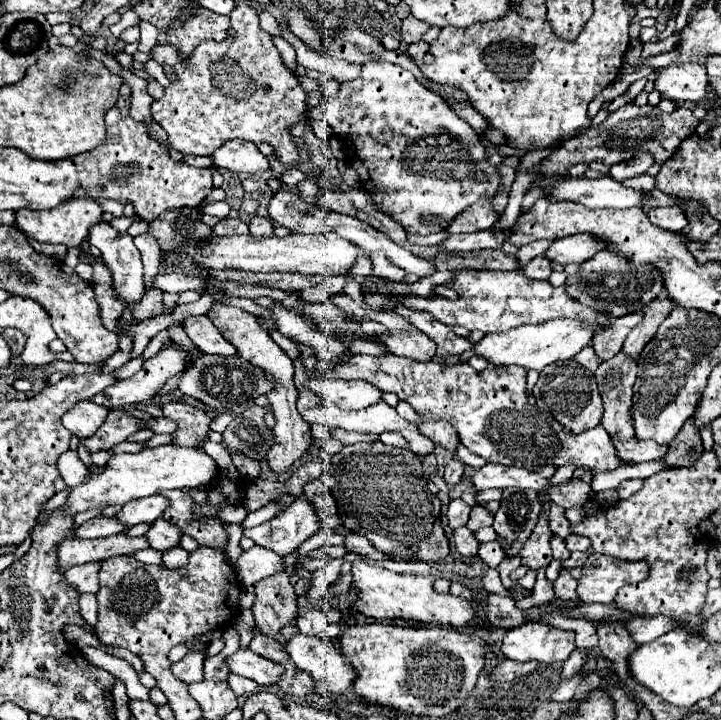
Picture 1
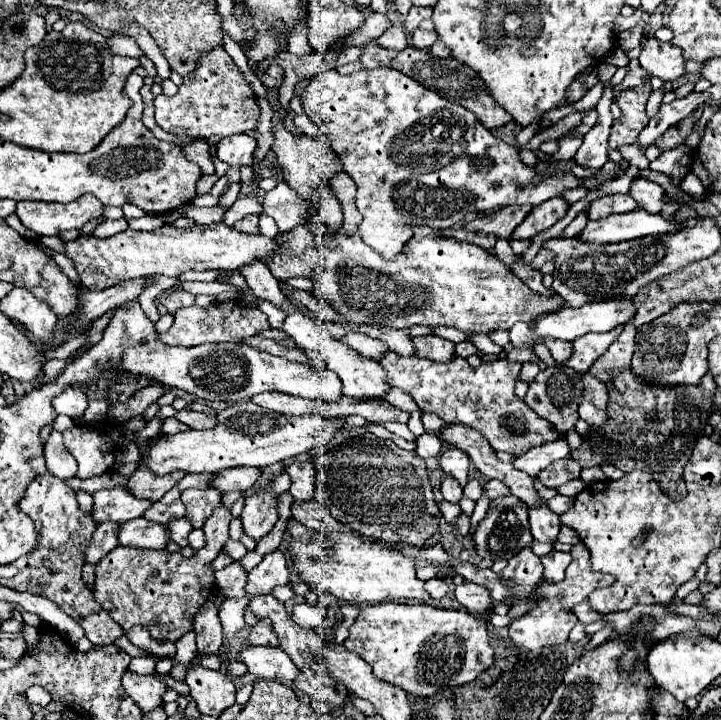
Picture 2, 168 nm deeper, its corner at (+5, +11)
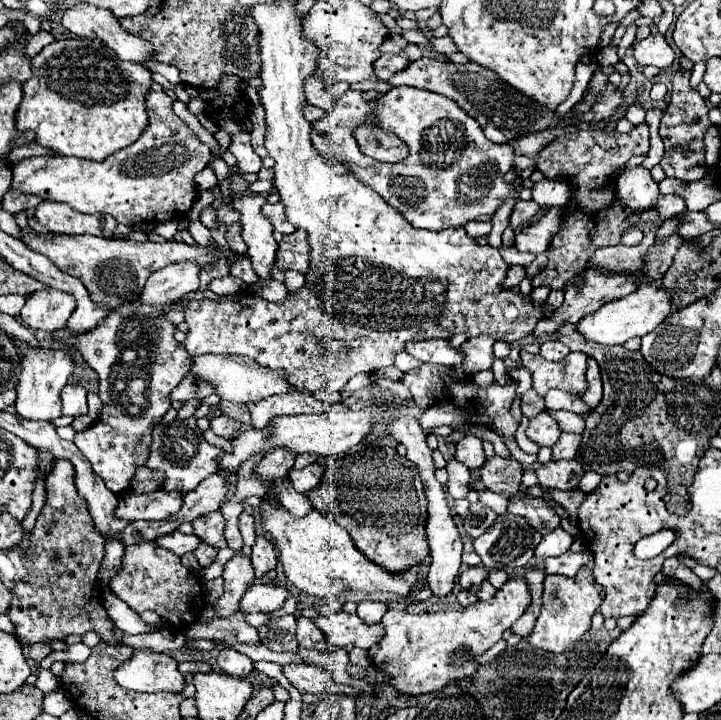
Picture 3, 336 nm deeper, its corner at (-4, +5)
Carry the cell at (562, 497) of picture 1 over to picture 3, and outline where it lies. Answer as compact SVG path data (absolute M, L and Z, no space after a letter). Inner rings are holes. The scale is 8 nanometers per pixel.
M551 460L535 470L539 484L553 490L575 490L583 472L577 460Z

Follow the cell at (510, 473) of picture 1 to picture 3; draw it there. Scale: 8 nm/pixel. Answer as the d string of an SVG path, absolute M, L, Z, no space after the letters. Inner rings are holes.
M563 432L557 440L557 444L553 446L553 460L569 460L575 458L577 448L581 444L581 434L577 432Z

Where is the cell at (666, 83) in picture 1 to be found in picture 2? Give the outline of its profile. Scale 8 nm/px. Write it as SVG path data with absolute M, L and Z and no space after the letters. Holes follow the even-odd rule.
M648 38L638 60L640 66L650 72L650 76L660 78L662 82L678 82L686 76L686 60L680 48L660 44L656 38Z

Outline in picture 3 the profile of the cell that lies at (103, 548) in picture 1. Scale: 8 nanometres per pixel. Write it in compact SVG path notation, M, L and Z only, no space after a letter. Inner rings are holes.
M173 532L173 534L165 534L161 538L155 540L159 546L165 546L167 550L183 556L187 552L193 552L199 546L199 538L197 536L187 536L181 532Z

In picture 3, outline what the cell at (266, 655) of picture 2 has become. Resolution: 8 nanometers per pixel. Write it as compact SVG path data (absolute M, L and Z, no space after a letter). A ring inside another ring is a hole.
M289 664L283 666L283 672L301 694L329 694L333 684L333 672L327 672L317 666Z

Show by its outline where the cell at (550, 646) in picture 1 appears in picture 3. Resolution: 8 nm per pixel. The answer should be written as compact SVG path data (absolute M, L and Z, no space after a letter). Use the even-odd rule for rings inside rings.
M583 566L577 576L559 580L559 576L545 578L545 594L543 594L543 610L537 618L533 632L529 634L529 644L547 652L563 652L571 642L579 640L591 628L591 616L601 606L601 590L593 580L591 566Z

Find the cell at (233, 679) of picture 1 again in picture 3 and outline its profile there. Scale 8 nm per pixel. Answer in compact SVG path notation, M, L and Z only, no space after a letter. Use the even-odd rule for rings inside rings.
M223 648L223 652L217 654L217 664L225 674L237 678L245 678L253 670L253 662L239 654L235 648Z

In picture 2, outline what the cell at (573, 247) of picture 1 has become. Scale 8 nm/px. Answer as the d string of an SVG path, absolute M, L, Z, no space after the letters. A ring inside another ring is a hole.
M640 208L628 214L612 214L602 220L588 220L586 228L576 236L576 240L586 244L614 244L650 234L676 232L680 228L680 222L664 220L662 216L652 216L650 212L644 212Z

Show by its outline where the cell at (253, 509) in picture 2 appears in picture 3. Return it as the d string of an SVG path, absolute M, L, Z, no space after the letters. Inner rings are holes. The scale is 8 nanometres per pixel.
M257 536L257 542L253 546L253 552L251 552L251 564L253 564L253 570L255 570L255 578L261 580L267 576L269 570L275 568L277 564L277 554L275 554L275 548L269 540L265 540L263 536Z

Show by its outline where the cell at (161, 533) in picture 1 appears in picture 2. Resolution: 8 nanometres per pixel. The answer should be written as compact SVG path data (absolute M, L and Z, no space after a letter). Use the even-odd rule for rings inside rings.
M176 518L172 522L166 524L168 534L172 538L172 542L176 542L178 546L186 546L188 544L188 534L192 530L192 524L186 518Z

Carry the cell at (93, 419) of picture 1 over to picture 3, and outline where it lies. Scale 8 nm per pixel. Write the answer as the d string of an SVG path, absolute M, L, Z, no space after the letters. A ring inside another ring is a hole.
M67 384L61 392L61 400L65 416L87 414L87 392L81 384Z

